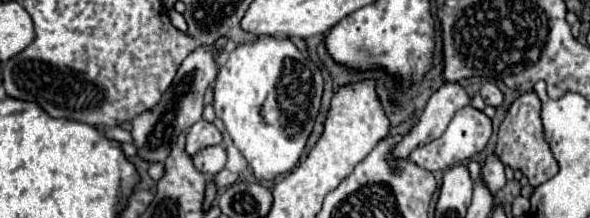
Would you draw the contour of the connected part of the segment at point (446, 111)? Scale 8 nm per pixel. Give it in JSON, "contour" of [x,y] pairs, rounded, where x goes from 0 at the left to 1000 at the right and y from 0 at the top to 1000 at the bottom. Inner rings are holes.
{"contour":[[[751,385],[724,468],[717,532],[707,550],[707,569],[693,596],[693,615],[676,651],[676,670],[666,688],[669,725],[690,725],[693,697],[707,670],[717,670],[720,651],[731,651],[744,633],[754,587],[761,578],[768,523],[792,486],[798,450],[788,431],[788,413],[778,385]]]}

